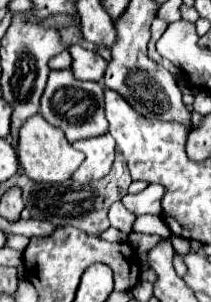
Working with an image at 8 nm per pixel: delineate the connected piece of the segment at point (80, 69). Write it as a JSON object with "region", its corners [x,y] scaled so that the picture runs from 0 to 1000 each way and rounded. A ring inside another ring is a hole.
{"region":[[[341,149],[322,169],[332,169],[332,189],[341,189],[351,255],[370,255],[389,268],[474,268],[493,255],[512,209],[464,175],[417,169],[379,149]]]}

